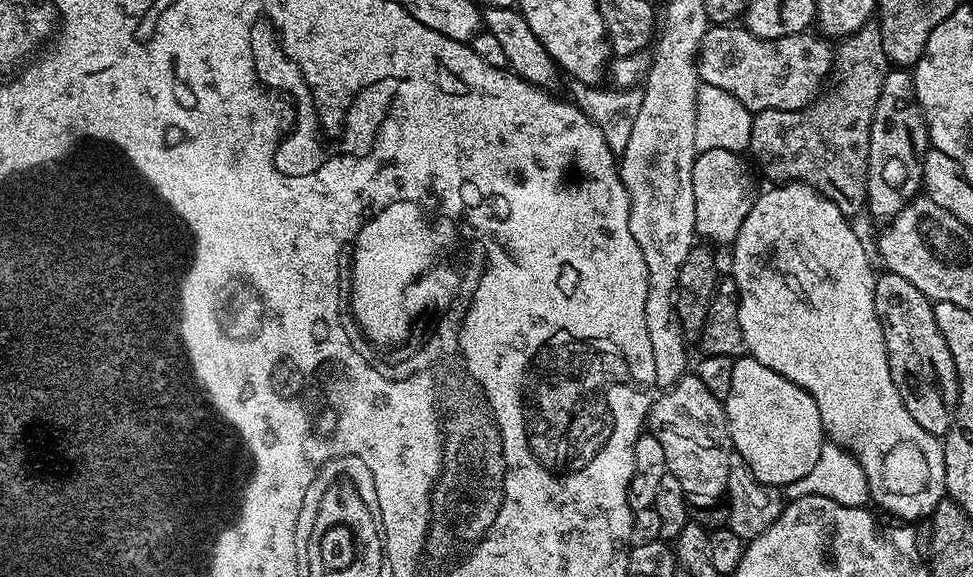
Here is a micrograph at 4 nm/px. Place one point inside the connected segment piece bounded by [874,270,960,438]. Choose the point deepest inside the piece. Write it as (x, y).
(923, 369)

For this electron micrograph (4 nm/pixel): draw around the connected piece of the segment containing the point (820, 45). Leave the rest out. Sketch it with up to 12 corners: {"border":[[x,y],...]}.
{"border":[[710,26],[700,79],[753,114],[805,108],[834,63],[819,35]]}

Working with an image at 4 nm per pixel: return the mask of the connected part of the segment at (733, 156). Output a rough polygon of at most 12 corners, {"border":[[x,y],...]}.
{"border":[[700,152],[699,237],[731,245],[758,187],[744,156]]}

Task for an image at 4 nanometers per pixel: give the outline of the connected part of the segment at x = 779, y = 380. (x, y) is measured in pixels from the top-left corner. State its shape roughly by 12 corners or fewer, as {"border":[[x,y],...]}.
{"border":[[745,354],[724,405],[758,482],[805,477],[826,437],[813,396]]}

